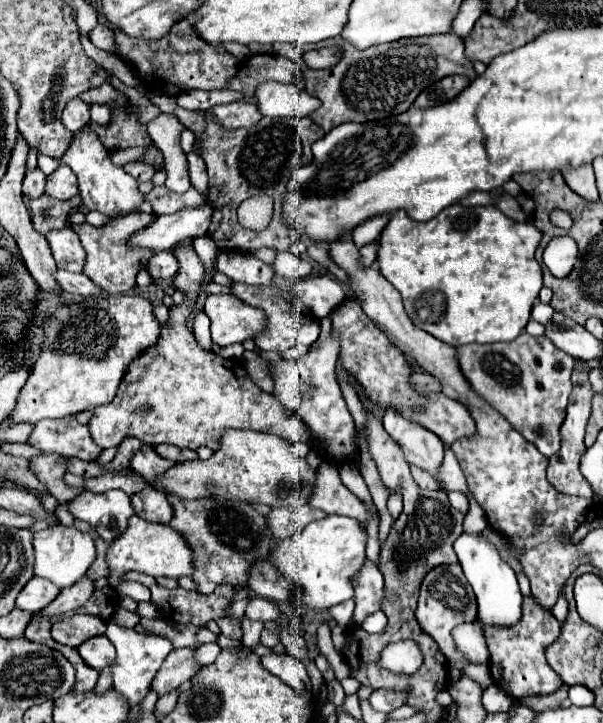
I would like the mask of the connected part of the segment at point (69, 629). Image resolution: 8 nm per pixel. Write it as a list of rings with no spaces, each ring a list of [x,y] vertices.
[[[74,614],[68,618],[60,618],[54,622],[52,626],[52,638],[58,644],[66,644],[66,646],[80,646],[84,640],[104,634],[106,624],[98,618],[98,616],[90,616],[90,614]]]

